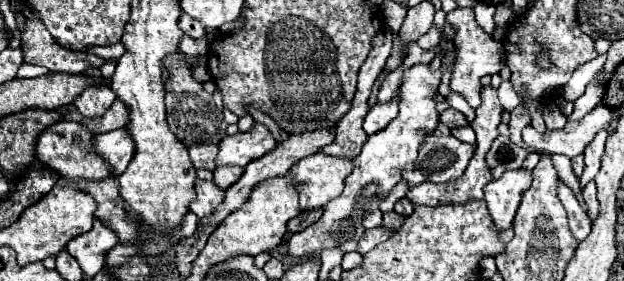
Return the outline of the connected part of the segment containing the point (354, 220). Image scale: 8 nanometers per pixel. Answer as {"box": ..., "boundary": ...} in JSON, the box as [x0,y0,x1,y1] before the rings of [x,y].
{"box":[287,52,455,260],"boundary":[[[455,52],[451,56],[443,58],[443,68],[439,72],[431,72],[427,64],[417,64],[417,66],[413,66],[405,72],[403,84],[401,84],[401,90],[399,90],[401,104],[399,104],[397,118],[391,120],[389,126],[383,128],[381,132],[371,134],[367,138],[367,142],[363,144],[361,154],[353,160],[355,168],[345,178],[343,192],[325,206],[323,216],[313,226],[307,226],[303,232],[297,232],[289,238],[287,248],[289,248],[289,254],[293,258],[297,258],[297,260],[319,260],[321,252],[327,250],[327,248],[339,248],[343,252],[357,250],[359,240],[365,234],[365,226],[363,226],[365,214],[379,208],[381,200],[387,198],[389,190],[397,182],[401,182],[401,172],[403,170],[413,168],[413,162],[417,158],[417,150],[419,150],[419,144],[421,144],[423,136],[431,134],[437,128],[439,114],[435,110],[433,96],[437,94],[441,74],[443,74],[445,66],[453,60],[455,60]]]}

